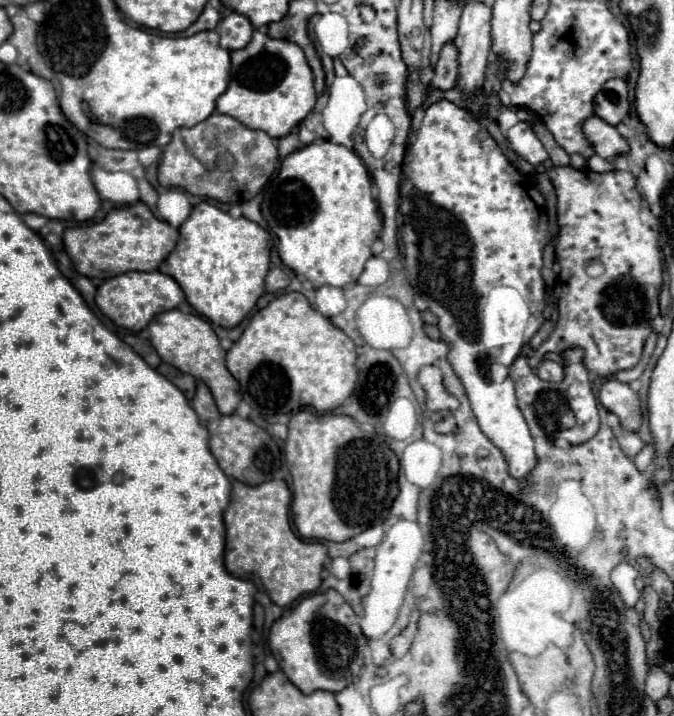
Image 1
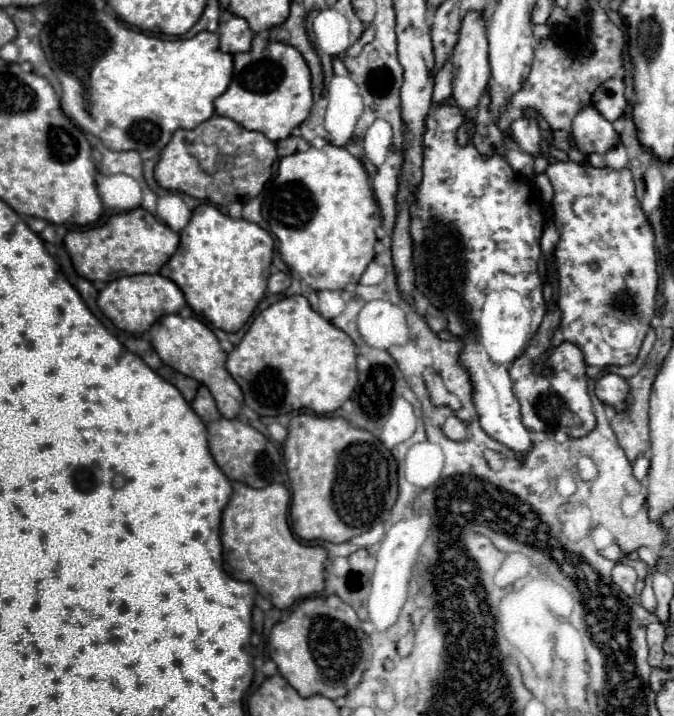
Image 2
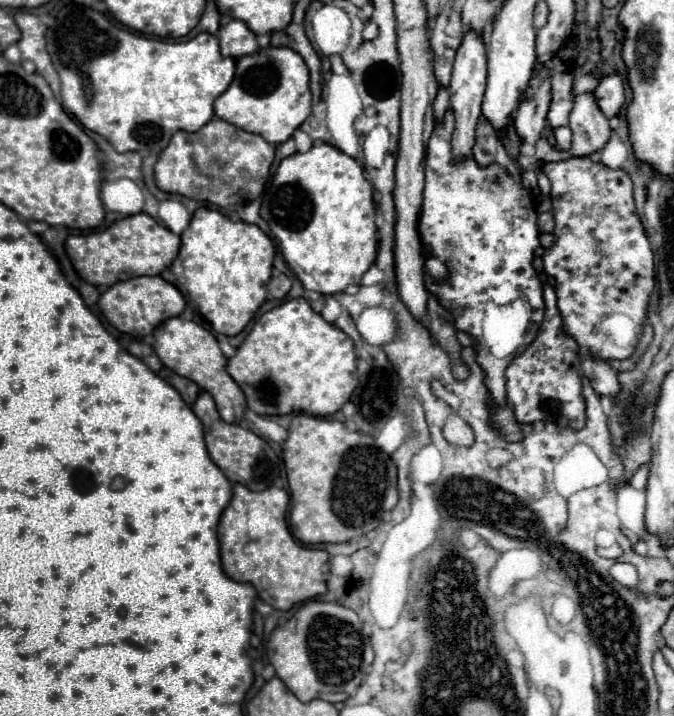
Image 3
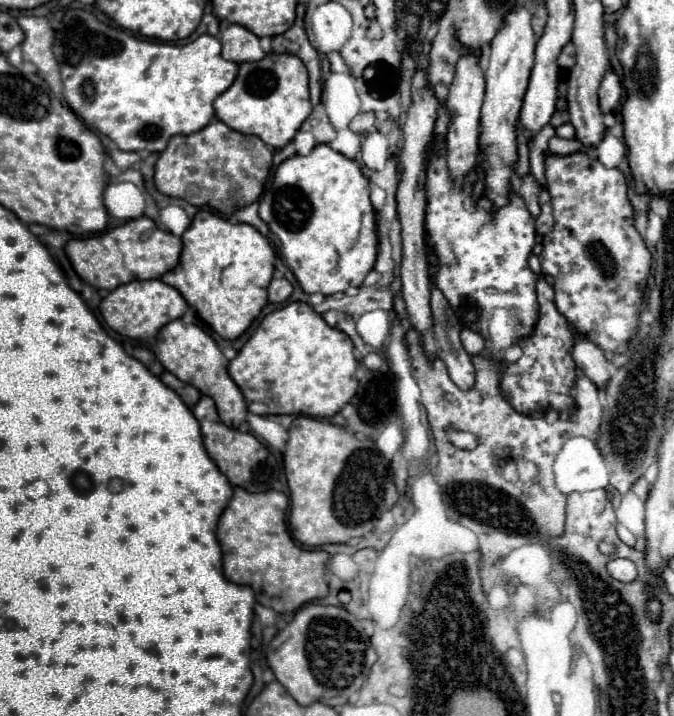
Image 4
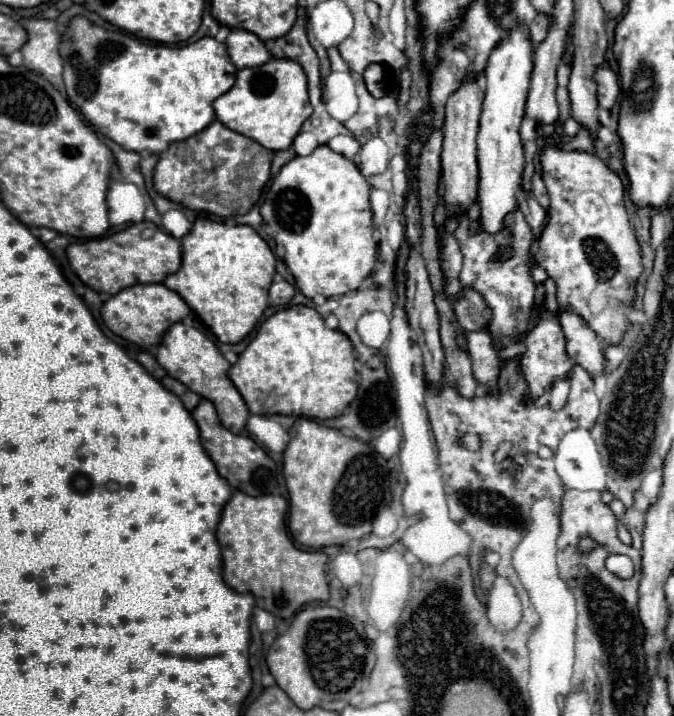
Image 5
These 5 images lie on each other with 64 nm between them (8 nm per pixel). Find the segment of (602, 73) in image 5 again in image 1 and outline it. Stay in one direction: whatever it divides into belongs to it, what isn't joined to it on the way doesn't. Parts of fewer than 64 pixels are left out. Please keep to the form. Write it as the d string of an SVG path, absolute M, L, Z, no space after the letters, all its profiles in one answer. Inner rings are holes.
M622 78L608 80L602 86L602 90L596 94L594 112L604 122L608 122L612 126L618 126L628 116L628 112L630 112L626 80L622 80Z

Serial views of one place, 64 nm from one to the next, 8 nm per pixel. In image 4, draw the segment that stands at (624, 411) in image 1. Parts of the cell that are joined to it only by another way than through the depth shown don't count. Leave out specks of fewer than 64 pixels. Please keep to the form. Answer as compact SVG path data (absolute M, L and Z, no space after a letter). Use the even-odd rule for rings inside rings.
M574 334L574 350L572 350L572 358L578 366L578 372L588 376L598 388L604 388L608 384L610 376L610 364L604 356L604 352L592 344L588 338Z

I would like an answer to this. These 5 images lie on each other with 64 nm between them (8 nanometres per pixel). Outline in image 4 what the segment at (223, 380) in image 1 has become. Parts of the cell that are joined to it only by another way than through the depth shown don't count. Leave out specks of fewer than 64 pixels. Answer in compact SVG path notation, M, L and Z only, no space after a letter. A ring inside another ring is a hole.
M182 320L168 322L164 328L160 328L160 332L156 336L154 354L158 356L158 360L164 364L164 368L168 372L176 374L182 382L192 384L202 394L210 396L216 402L218 416L226 426L238 428L246 420L246 414L248 414L246 400L244 400L240 388L236 388L234 380L228 376L228 368L226 368L228 360L220 352L214 338L210 334L206 334L200 326L184 324Z

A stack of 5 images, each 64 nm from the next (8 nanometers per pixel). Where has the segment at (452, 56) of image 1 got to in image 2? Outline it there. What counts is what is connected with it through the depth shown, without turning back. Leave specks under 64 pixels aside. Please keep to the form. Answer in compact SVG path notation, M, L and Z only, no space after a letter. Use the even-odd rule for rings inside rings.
M448 60L436 74L434 74L434 102L442 102L452 94L452 76L454 66Z

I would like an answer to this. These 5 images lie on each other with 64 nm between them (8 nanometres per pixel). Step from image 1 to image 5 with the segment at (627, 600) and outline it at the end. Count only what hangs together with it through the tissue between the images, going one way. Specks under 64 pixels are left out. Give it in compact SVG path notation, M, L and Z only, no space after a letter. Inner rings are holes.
M618 554L608 556L606 568L618 578L632 578L634 576L634 564L628 556L618 556Z

